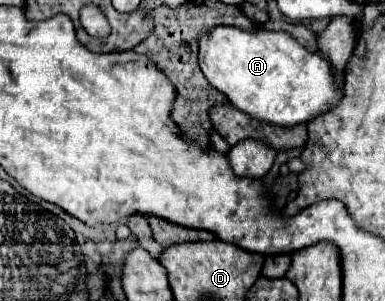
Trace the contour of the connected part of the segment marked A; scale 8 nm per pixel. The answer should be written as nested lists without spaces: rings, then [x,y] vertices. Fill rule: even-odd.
[[[234,26],[212,28],[210,34],[206,32],[198,38],[198,62],[206,80],[216,90],[220,90],[238,110],[278,126],[296,126],[308,122],[310,118],[316,118],[338,106],[344,96],[342,88],[336,86],[330,64],[318,54],[310,54],[284,30],[268,30],[262,26],[254,30],[242,30]]]

